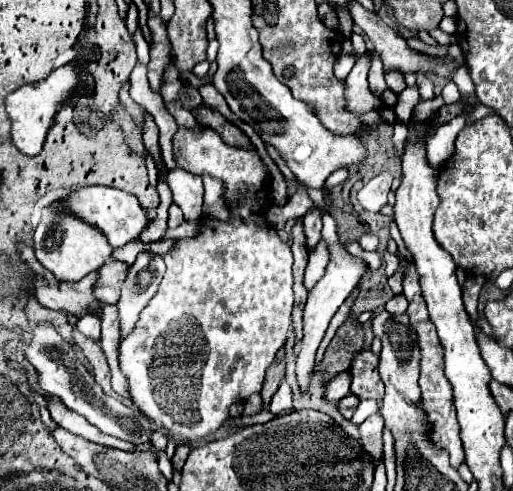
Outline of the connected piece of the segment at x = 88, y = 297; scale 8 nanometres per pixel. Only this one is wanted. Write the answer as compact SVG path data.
M20 246L22 258L32 266L38 274L34 284L34 294L40 304L56 310L64 310L74 316L100 316L96 310L102 308L102 302L94 298L94 282L98 282L98 274L88 274L80 282L58 282L48 270L34 258L34 250L30 246Z

